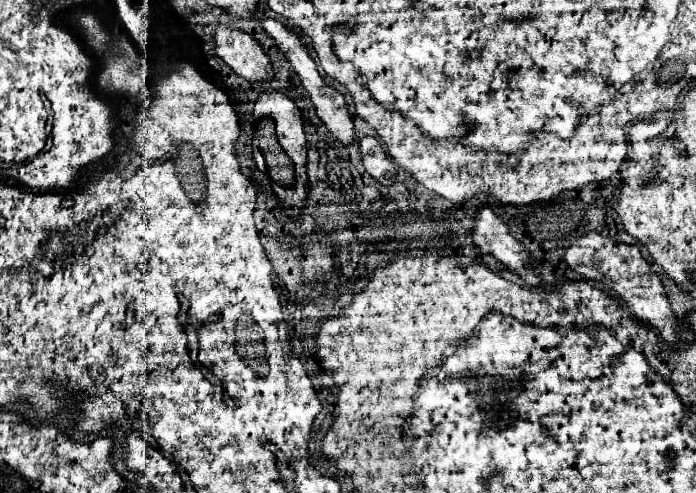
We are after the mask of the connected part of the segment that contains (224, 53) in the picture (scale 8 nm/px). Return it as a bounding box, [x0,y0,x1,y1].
[214,24,270,82]

